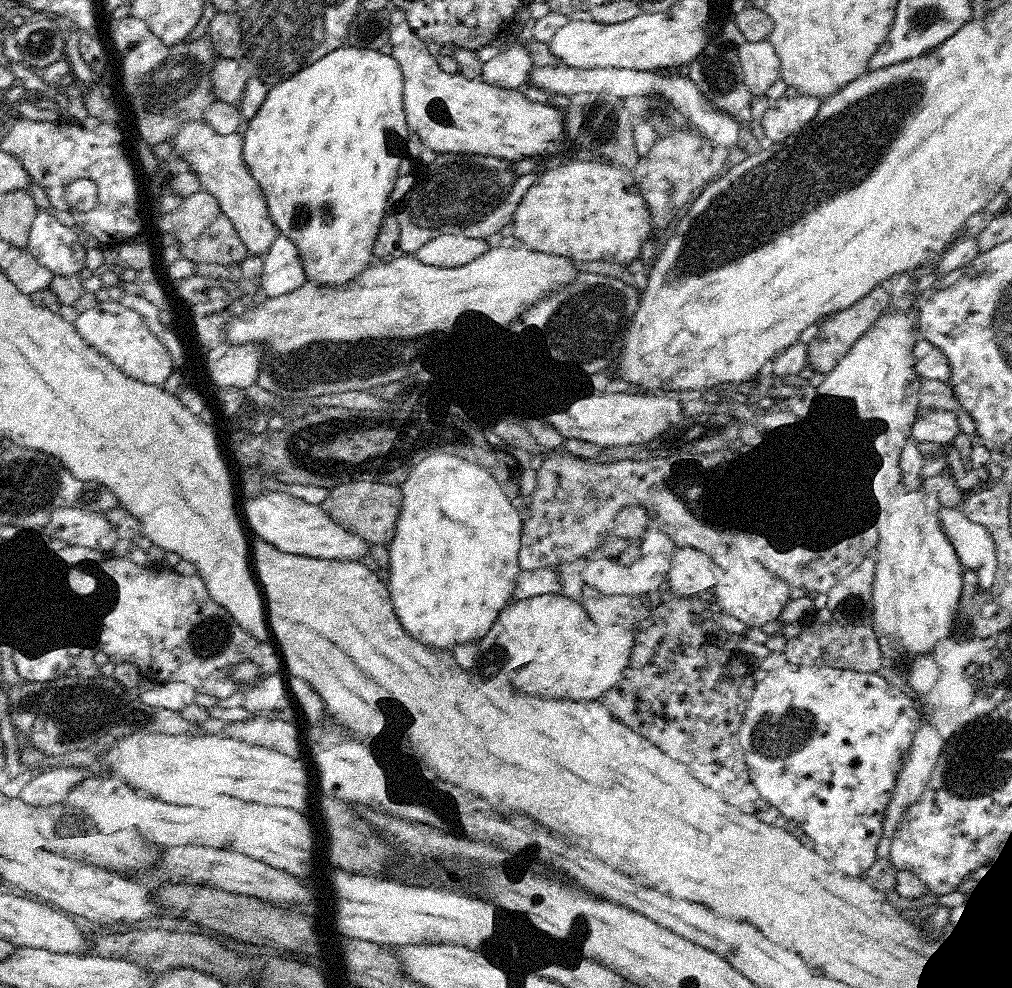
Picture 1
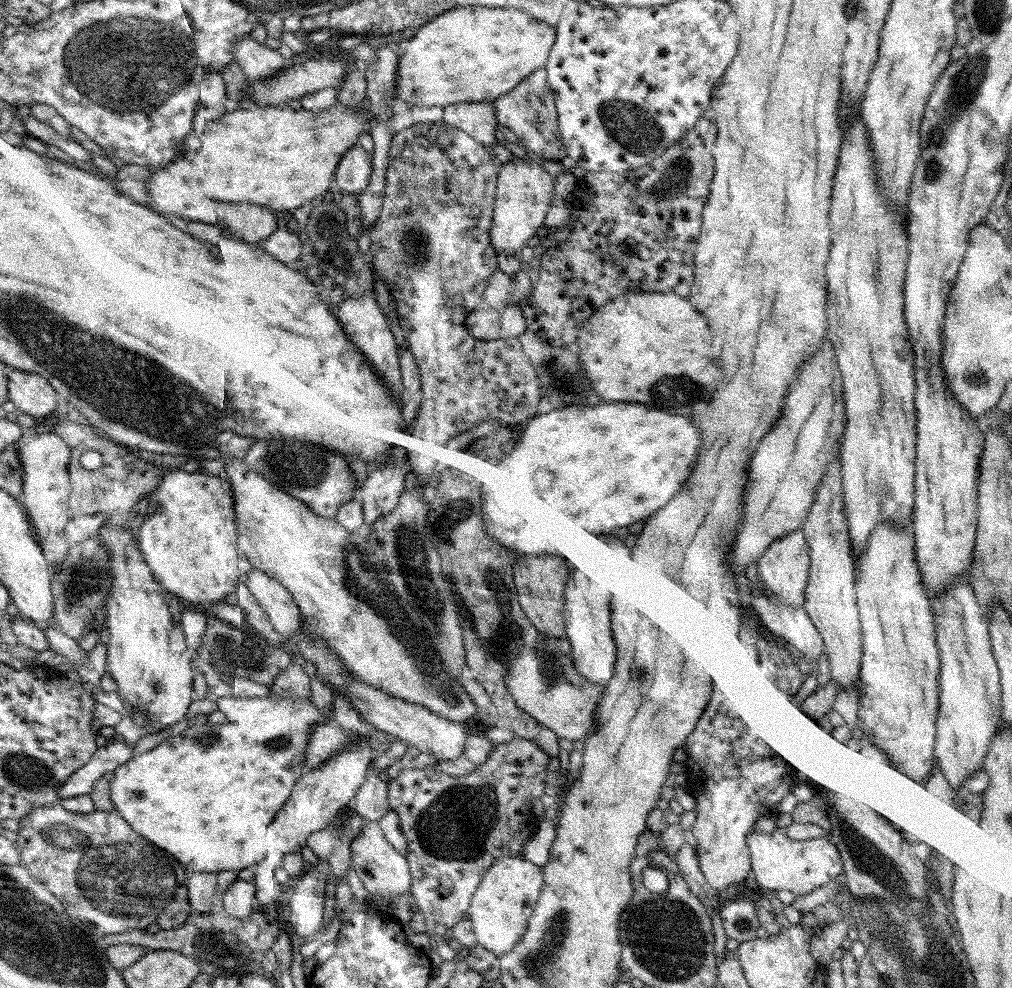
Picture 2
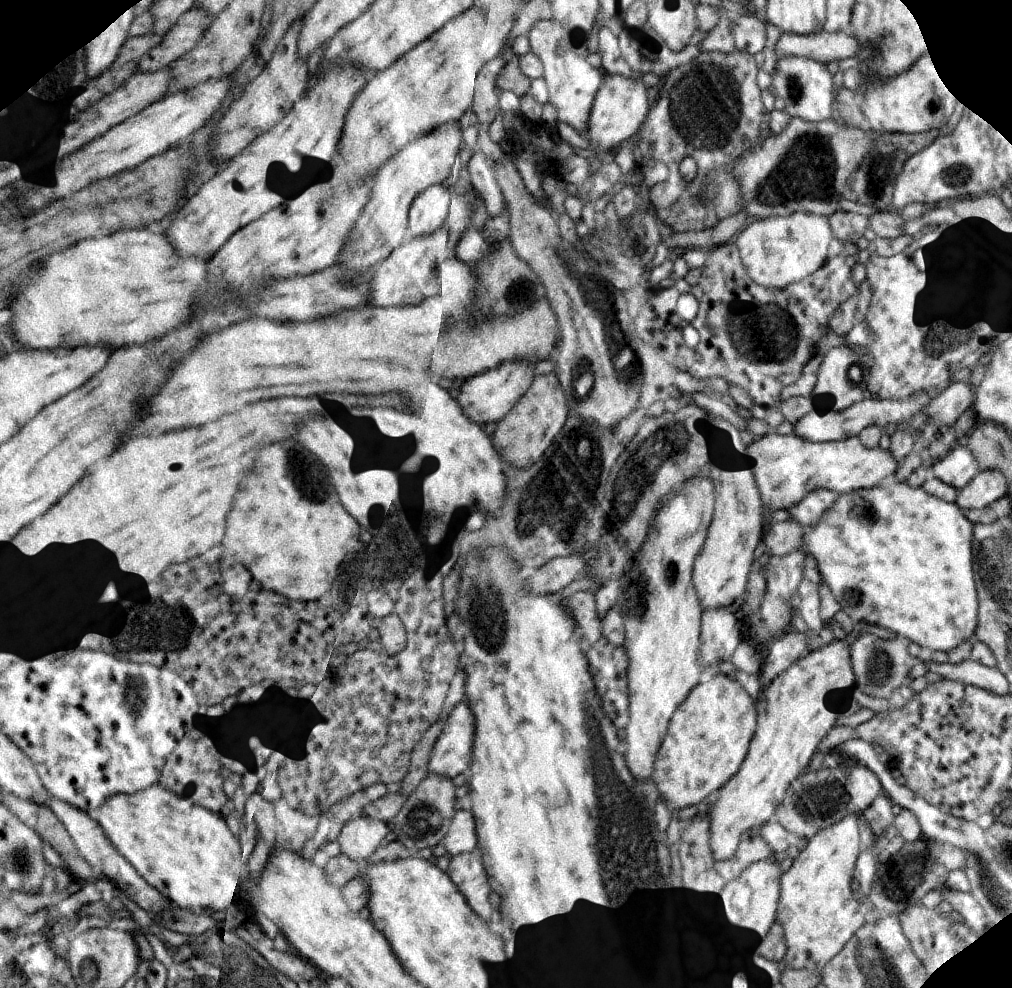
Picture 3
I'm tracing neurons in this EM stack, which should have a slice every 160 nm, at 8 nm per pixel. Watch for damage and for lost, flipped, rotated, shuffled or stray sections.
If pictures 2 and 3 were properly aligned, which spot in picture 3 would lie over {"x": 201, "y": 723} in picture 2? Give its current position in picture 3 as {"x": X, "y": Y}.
{"x": 841, "y": 610}

